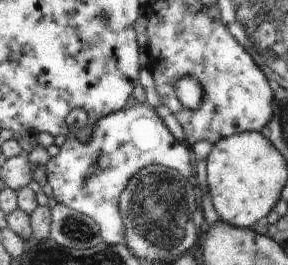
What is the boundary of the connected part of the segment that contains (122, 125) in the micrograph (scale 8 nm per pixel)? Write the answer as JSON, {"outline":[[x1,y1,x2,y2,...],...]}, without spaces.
{"outline":[[136,103,134,106,125,106,117,112,110,112,96,120,87,141,80,141,69,133,60,147,60,152,51,157,46,164,47,183,51,186,53,196,58,203,91,217,98,224,103,243,123,245,126,242,126,228,119,210,120,194,135,173,147,165,163,165,180,172,186,179,193,180,195,164,191,148,185,143,180,143,172,135,153,107,147,103]]}

